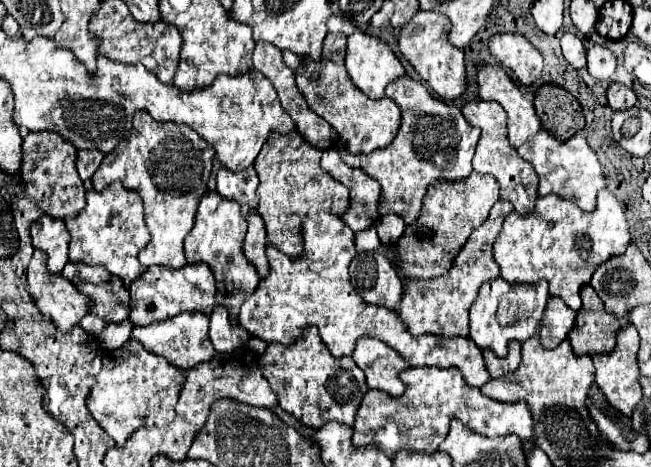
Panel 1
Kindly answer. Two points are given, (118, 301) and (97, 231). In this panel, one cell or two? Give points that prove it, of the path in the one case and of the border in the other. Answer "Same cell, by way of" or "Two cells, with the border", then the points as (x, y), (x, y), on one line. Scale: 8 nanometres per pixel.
Two cells, with the border (69, 261), (104, 266), (108, 273), (119, 277), (120, 281), (123, 281), (124, 285), (128, 287)

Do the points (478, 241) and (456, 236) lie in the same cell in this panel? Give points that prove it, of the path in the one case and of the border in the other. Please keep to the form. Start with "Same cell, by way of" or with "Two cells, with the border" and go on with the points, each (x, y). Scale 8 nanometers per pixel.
Two cells, with the border (410, 279), (427, 281), (447, 275), (448, 271), (452, 268), (456, 255), (459, 255), (473, 230), (487, 220), (491, 208), (500, 201)

